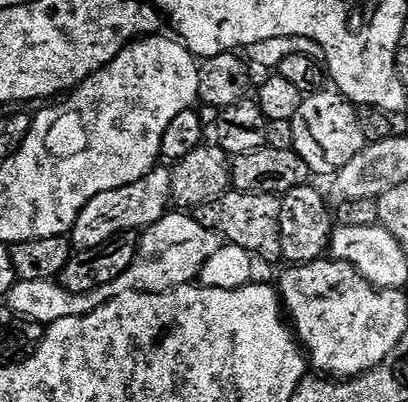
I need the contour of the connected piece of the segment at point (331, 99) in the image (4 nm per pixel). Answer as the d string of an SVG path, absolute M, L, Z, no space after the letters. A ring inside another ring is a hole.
M316 90L304 95L297 114L290 120L294 152L302 158L308 173L330 178L340 172L365 147L363 128L359 125L356 105L338 91Z

